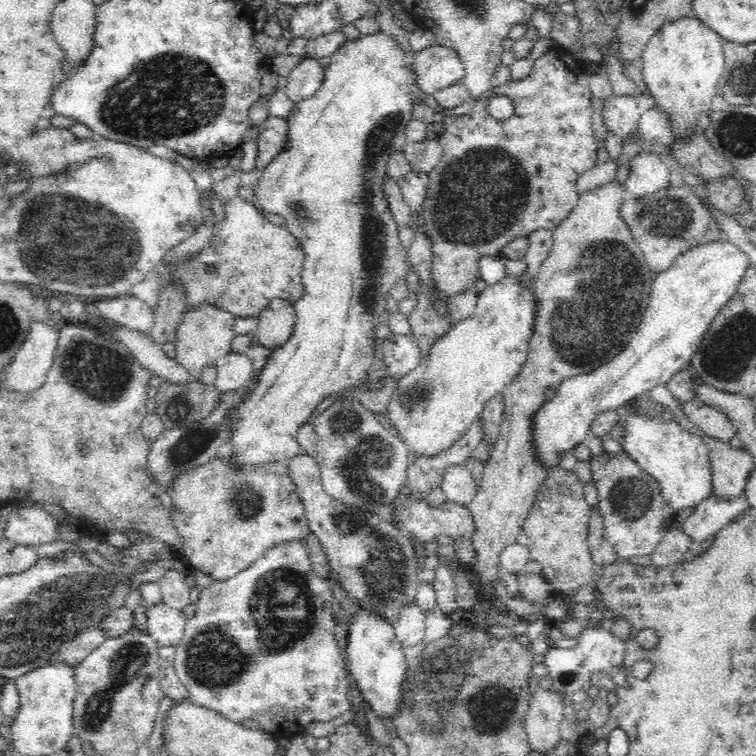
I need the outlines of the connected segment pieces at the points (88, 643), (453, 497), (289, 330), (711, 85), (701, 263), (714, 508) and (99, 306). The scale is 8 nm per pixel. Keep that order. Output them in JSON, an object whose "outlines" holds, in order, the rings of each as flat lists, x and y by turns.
{"outlines":[[[88,627,86,630,75,634,73,639,62,643,49,660,49,665,66,664,76,670,95,648,105,640,106,635,100,627]],[[465,464,450,466,442,478,441,487,446,493,448,501,467,505,474,500,478,485,472,474,466,469]],[[274,299,258,317,258,342,270,349,279,349,294,334,297,313,290,301]],[[694,14,684,17,679,21,668,23,659,30,648,43,643,54,643,79,648,88,648,96,654,99,654,109,664,113,668,119,670,133,674,137,674,143,686,143,696,136,702,135,706,138,708,118,710,116,710,104,712,98,719,92,719,78,725,69,725,54,723,51,723,38,712,32]],[[713,241,698,246,686,254,682,254,674,264,665,271,657,272,644,312,636,334,632,335,626,348,610,362,586,371,584,374,572,374,555,386,556,394,532,414,530,433,532,433,532,457,536,459,549,474,560,470,560,460,568,452,584,440,592,438,591,426,595,416,606,410,621,408,624,402,636,396,648,393,654,386,665,384,674,372,678,372,684,364,691,362,693,354,700,348,704,335,710,330,714,318,729,305,736,296,743,276,750,267,747,255,728,241]],[[745,493,734,498,713,494,695,508,683,529,701,543,726,525,744,520,752,509]],[[130,294,96,302,92,309,97,318,113,320,129,330,146,332,153,324,153,308]]]}

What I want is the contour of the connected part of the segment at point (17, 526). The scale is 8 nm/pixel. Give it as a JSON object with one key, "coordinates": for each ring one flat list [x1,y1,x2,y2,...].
{"coordinates":[[39,506,20,507,7,518,3,530,4,539,13,545,40,546,55,541,59,535,59,523,48,511]]}

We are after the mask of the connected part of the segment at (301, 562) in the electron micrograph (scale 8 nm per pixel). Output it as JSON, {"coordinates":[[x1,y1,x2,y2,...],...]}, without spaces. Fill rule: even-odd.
{"coordinates":[[301,541,283,542,273,546,266,554,252,563,246,570,230,580,213,583,201,592,194,618,188,620,183,641,177,646,174,669,182,685,189,691,189,699,193,704,220,713,229,722,241,725,244,720,252,720,261,725,261,729,272,734,281,732,282,736,292,738,308,732,319,721,332,722,350,709,349,685,346,678,345,656,336,638,337,620,333,613,334,589,333,581,320,576,310,566,310,557]]}

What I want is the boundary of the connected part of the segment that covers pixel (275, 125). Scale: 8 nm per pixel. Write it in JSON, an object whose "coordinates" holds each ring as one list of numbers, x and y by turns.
{"coordinates":[[275,116,268,117,268,120,259,127,257,137,257,162,255,171,263,171,276,158,277,154,283,153,290,142,290,125,287,118]]}

